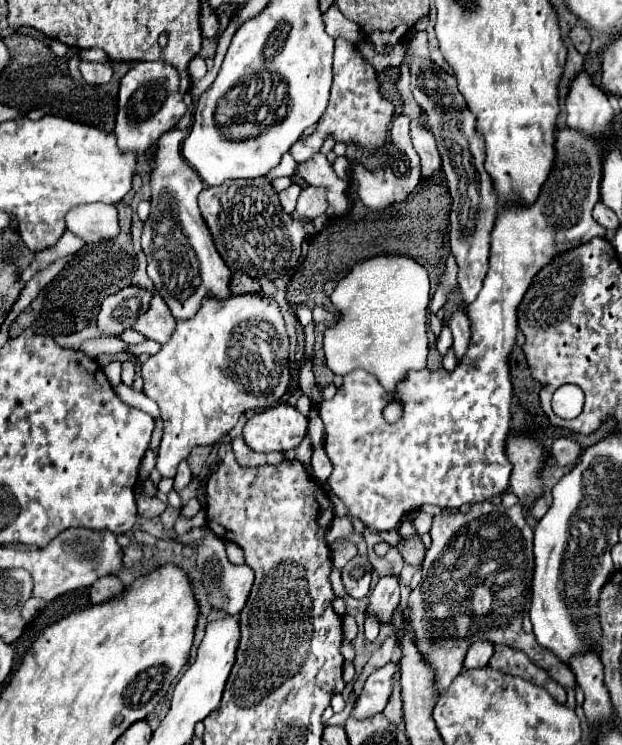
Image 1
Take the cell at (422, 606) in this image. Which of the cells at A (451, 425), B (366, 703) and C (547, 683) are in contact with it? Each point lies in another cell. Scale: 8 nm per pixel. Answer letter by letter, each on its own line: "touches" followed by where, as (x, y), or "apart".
A: touches (481, 500)
B: apart
C: touches (532, 662)

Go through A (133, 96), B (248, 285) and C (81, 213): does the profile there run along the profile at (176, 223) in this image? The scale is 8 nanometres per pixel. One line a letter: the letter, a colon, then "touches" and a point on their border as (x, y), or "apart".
A: touches (166, 131)
B: touches (230, 283)
C: apart

